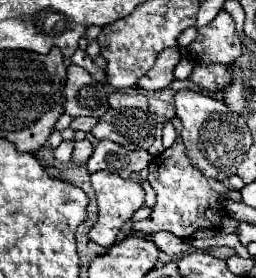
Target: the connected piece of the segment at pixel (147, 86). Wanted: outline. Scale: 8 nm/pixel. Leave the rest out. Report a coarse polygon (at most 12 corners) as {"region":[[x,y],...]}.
{"region":[[177,48],[163,50],[155,66],[137,86],[161,90],[173,80],[181,56]]}

